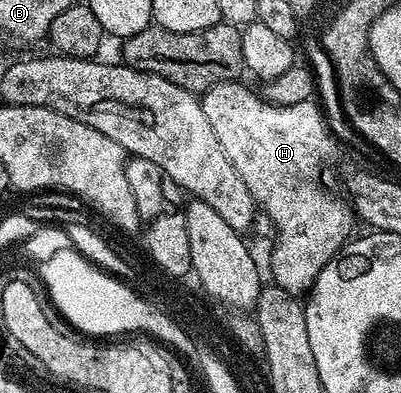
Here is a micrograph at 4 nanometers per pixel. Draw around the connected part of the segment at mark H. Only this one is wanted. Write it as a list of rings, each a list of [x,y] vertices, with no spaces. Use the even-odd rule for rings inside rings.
[[[241,80],[228,83],[216,83],[201,94],[200,100],[204,116],[208,119],[216,139],[220,139],[220,147],[224,147],[224,155],[232,159],[232,167],[236,167],[240,179],[248,191],[252,191],[252,199],[259,210],[270,216],[278,238],[274,241],[274,250],[270,253],[270,273],[273,284],[284,291],[295,295],[309,294],[313,289],[320,271],[346,244],[351,236],[350,228],[356,225],[356,214],[345,200],[333,197],[322,186],[322,172],[334,153],[336,138],[326,123],[326,114],[317,100],[291,105],[273,105],[265,97],[254,93]]]

